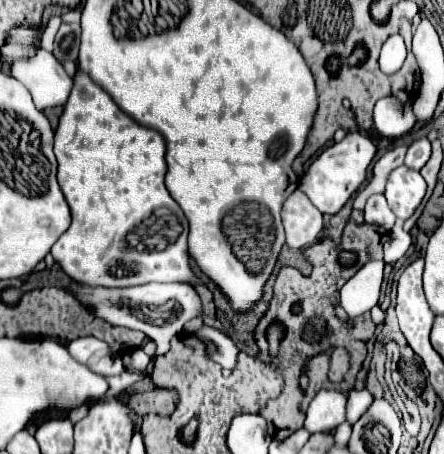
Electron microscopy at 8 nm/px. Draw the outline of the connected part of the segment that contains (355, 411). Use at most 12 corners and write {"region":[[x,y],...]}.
{"region":[[365,388],[347,395],[346,421],[352,426],[373,401]]}

